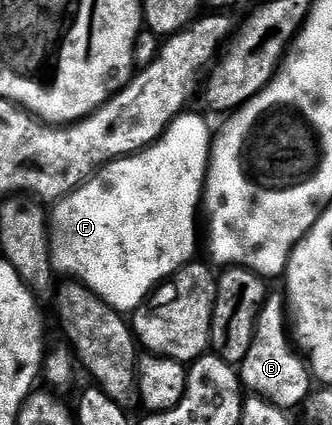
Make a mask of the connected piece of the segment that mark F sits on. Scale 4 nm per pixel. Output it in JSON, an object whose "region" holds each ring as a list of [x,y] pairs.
{"region":[[[190,111],[181,112],[152,145],[129,156],[118,157],[109,164],[102,166],[85,184],[78,186],[73,193],[69,193],[58,200],[55,205],[57,210],[52,210],[49,219],[49,242],[51,243],[54,270],[58,274],[65,273],[61,275],[66,278],[82,281],[91,292],[99,295],[99,299],[103,299],[103,303],[107,303],[120,314],[129,315],[136,311],[144,301],[149,299],[150,293],[158,285],[168,281],[174,273],[178,273],[182,267],[190,264],[196,258],[193,256],[197,253],[197,225],[199,229],[199,214],[203,209],[205,195],[205,176],[209,170],[209,152],[213,146],[214,136],[214,130],[212,128],[209,130],[208,123],[199,114],[190,113]]]}

